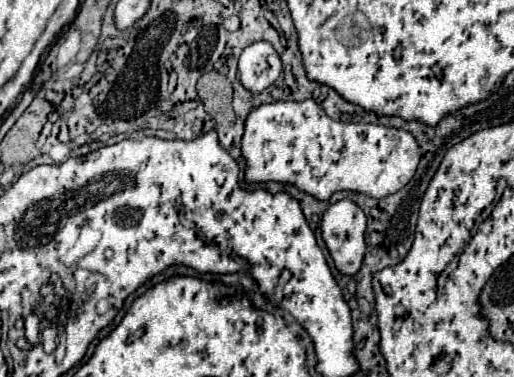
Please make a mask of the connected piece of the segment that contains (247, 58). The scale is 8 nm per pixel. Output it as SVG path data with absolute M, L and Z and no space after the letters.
M265 42L249 44L239 56L239 80L251 92L263 92L281 74L281 58L275 48Z

